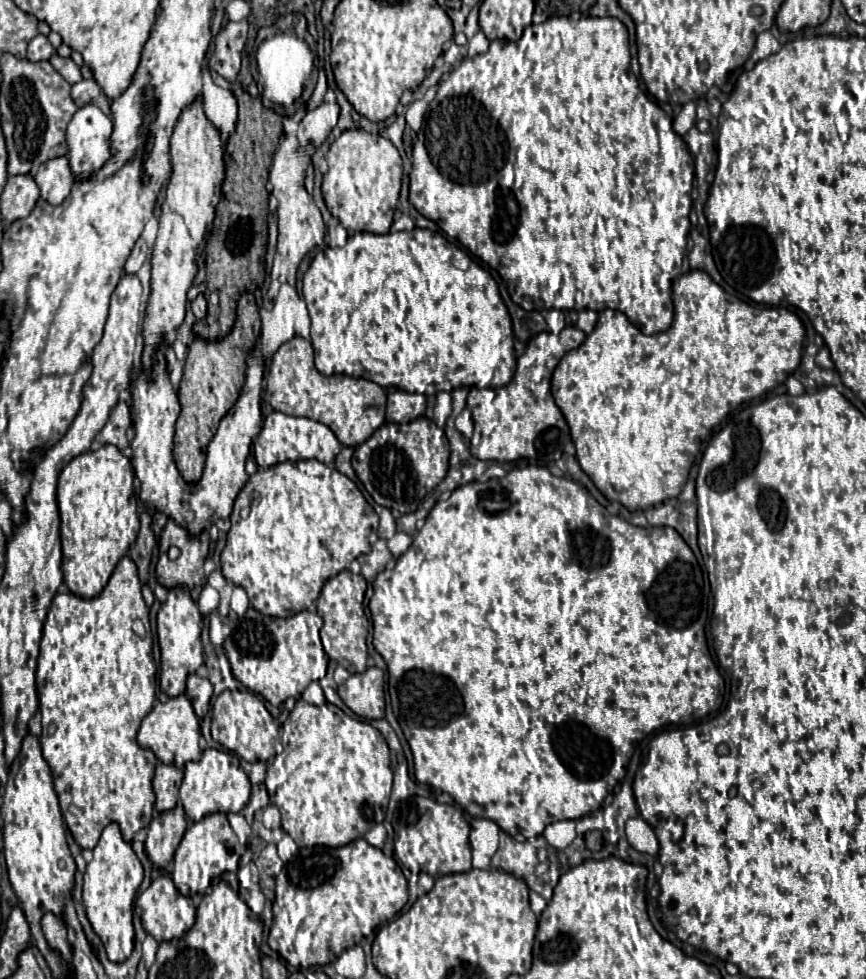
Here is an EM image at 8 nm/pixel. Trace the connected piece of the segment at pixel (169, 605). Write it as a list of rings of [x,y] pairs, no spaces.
[[[184,586],[168,590],[168,598],[158,612],[158,644],[160,644],[160,688],[168,696],[178,696],[186,690],[188,674],[196,672],[204,662],[200,642],[202,614]]]

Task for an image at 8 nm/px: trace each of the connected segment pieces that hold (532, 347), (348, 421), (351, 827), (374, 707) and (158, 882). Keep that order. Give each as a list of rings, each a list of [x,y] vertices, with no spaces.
[[[574,326],[564,328],[558,336],[542,332],[536,338],[532,338],[526,352],[518,358],[516,374],[506,386],[470,390],[470,394],[474,396],[474,406],[470,406],[468,396],[468,410],[474,410],[474,436],[470,440],[470,452],[474,458],[498,462],[514,462],[518,458],[554,462],[562,456],[564,446],[570,442],[570,432],[560,408],[554,404],[550,380],[560,358],[566,352],[578,348],[584,342],[584,338],[586,334]]]
[[[294,336],[292,340],[284,342],[272,356],[270,368],[267,368],[265,392],[265,401],[267,402],[268,396],[270,406],[274,410],[290,416],[312,418],[316,422],[326,424],[336,434],[342,446],[362,444],[386,420],[386,392],[382,390],[382,386],[346,374],[320,374],[314,366],[312,344],[300,336]]]
[[[298,700],[296,702],[296,708],[290,712],[290,718],[288,718],[281,727],[281,739],[282,754],[276,755],[275,758],[269,763],[266,772],[264,784],[266,786],[268,794],[270,794],[270,800],[278,806],[280,814],[282,814],[282,828],[294,838],[294,842],[298,846],[344,846],[356,838],[362,838],[372,826],[380,824],[384,820],[384,814],[386,814],[386,808],[388,808],[388,798],[390,798],[392,784],[393,784],[393,770],[390,766],[390,750],[382,738],[382,734],[374,728],[368,722],[360,722],[348,714],[344,714],[341,709],[336,708],[335,705],[328,703],[322,706],[314,706],[314,704],[308,704],[304,700]]]
[[[368,668],[362,674],[352,674],[338,686],[344,704],[360,718],[384,718],[384,672]]]
[[[158,876],[156,880],[152,880],[150,888],[138,896],[136,914],[142,918],[146,932],[152,934],[158,942],[162,942],[162,940],[174,940],[174,938],[180,938],[182,934],[186,934],[186,930],[190,930],[190,926],[194,926],[196,908],[190,898],[186,898],[178,892],[178,888],[174,886],[170,876]]]

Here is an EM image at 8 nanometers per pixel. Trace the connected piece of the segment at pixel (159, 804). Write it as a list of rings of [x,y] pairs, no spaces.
[[[156,764],[154,772],[154,792],[156,792],[156,810],[172,810],[178,802],[178,788],[182,782],[182,770],[174,764]]]

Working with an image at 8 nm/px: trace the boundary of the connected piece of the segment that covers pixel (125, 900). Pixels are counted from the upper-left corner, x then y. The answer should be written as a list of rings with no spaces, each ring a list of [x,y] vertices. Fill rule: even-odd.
[[[108,824],[100,836],[100,842],[92,850],[94,858],[86,866],[82,900],[86,906],[86,916],[100,936],[110,962],[124,962],[130,958],[134,950],[134,924],[132,924],[132,906],[138,886],[142,882],[142,864],[136,858],[132,846],[122,840],[120,828],[116,824]]]

